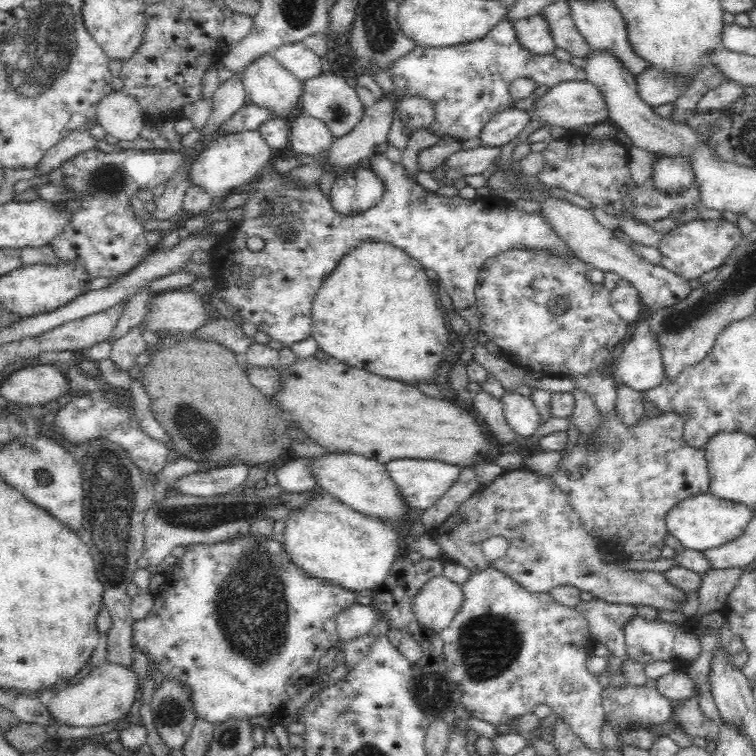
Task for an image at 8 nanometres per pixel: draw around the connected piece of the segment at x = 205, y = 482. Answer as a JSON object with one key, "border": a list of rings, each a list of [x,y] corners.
{"border":[[[232,464],[216,470],[202,471],[184,476],[173,486],[182,495],[212,496],[224,494],[242,486],[249,474],[246,464]]]}

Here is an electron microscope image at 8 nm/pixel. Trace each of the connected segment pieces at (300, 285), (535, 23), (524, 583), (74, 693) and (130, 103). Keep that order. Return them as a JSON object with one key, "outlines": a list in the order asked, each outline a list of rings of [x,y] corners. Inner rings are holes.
{"outlines":[[[[385,152],[373,155],[367,164],[376,177],[382,180],[384,185],[382,198],[373,208],[348,216],[338,215],[332,209],[329,197],[322,194],[317,184],[305,189],[298,189],[292,183],[286,185],[278,170],[256,176],[254,181],[257,184],[257,191],[247,198],[244,216],[236,222],[227,237],[221,236],[220,242],[210,252],[212,276],[216,285],[206,294],[209,309],[226,318],[231,317],[236,310],[240,312],[242,320],[256,325],[258,330],[266,332],[271,339],[288,346],[311,337],[311,308],[318,289],[324,279],[337,267],[338,261],[366,241],[390,243],[402,249],[422,267],[435,270],[439,279],[445,284],[455,310],[468,308],[477,302],[475,286],[482,265],[489,258],[502,252],[530,249],[530,251],[552,253],[560,259],[577,257],[557,232],[554,232],[541,212],[519,210],[514,202],[497,194],[491,194],[487,199],[476,196],[471,200],[458,195],[453,197],[438,195],[418,185],[415,177],[408,177],[404,173],[402,163],[392,162],[386,157]]],[[[540,15],[512,22],[514,35],[518,43],[535,55],[554,54],[557,46],[546,25],[546,19]]],[[[526,468],[504,472],[487,486],[480,485],[471,496],[443,521],[440,526],[428,531],[428,535],[440,546],[442,562],[451,562],[463,566],[471,574],[476,574],[490,566],[509,576],[528,592],[550,593],[560,585],[576,586],[580,592],[591,592],[594,597],[608,603],[652,606],[660,611],[680,611],[687,598],[687,593],[670,585],[661,572],[633,571],[621,567],[615,561],[602,558],[602,545],[584,528],[577,512],[568,502],[565,492],[554,484],[551,478],[540,476]],[[491,536],[509,538],[511,547],[498,560],[488,563],[484,559],[482,543]]],[[[105,662],[94,667],[78,683],[67,685],[50,695],[47,702],[52,719],[60,726],[100,726],[107,722],[119,720],[129,712],[138,688],[138,678],[132,667]]],[[[124,91],[107,94],[98,103],[96,118],[97,124],[118,141],[138,139],[147,120],[139,102]]]]}

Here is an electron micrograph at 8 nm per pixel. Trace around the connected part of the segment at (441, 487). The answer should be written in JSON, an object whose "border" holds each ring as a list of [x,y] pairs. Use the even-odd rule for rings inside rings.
{"border":[[[410,458],[390,460],[390,463],[384,466],[392,481],[394,481],[394,487],[398,491],[402,503],[406,503],[410,510],[418,511],[419,513],[436,504],[436,500],[452,486],[452,482],[456,480],[461,470],[458,465],[447,464],[438,460]]]}

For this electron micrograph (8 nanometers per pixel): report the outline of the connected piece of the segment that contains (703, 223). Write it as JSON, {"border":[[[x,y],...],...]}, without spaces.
{"border":[[[724,217],[721,219],[698,219],[680,223],[676,228],[664,234],[659,242],[661,252],[660,265],[686,280],[698,278],[704,272],[716,268],[726,262],[726,258],[733,248],[742,240],[742,234],[738,226],[728,222]]]}

